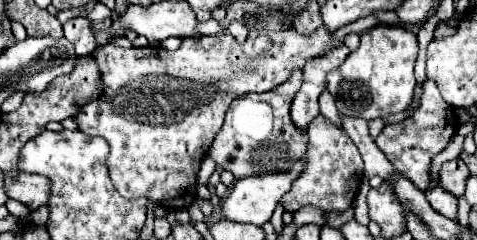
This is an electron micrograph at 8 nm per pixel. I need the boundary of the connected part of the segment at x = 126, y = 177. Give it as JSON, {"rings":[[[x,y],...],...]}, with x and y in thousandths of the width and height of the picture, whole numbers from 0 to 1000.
{"rings":[[[677,108],[665,117],[652,150],[631,150],[623,125],[585,125],[585,133],[564,133],[564,142],[543,142],[535,125],[522,133],[514,183],[501,183],[476,125],[451,142],[451,150],[421,150],[417,167],[384,167],[384,192],[367,217],[354,217],[354,208],[342,208],[338,192],[308,192],[308,200],[249,200],[241,183],[224,183],[224,192],[212,192],[212,200],[199,200],[191,217],[191,242],[199,242],[203,275],[208,275],[208,300],[212,300],[212,342],[216,342],[216,392],[208,400],[208,417],[195,417],[187,433],[178,433],[178,450],[166,458],[166,475],[157,483],[157,508],[166,525],[166,542],[174,558],[187,558],[187,567],[208,567],[216,583],[224,583],[229,600],[229,650],[224,650],[224,700],[229,700],[229,733],[233,733],[233,758],[237,775],[245,783],[245,800],[258,817],[258,825],[312,825],[321,833],[325,850],[338,850],[338,842],[363,842],[367,850],[367,875],[375,867],[392,867],[400,858],[400,833],[413,825],[413,800],[409,800],[409,775],[413,775],[413,717],[417,717],[417,683],[421,667],[430,658],[438,608],[447,600],[459,533],[468,525],[468,492],[472,492],[472,467],[480,450],[480,433],[505,400],[505,392],[518,392],[518,383],[560,383],[560,375],[572,375],[581,367],[585,350],[593,350],[610,292],[614,283],[635,283],[639,258],[648,242],[660,242],[660,233],[673,233],[677,217],[686,217],[694,192],[715,192],[719,175],[706,175],[698,167],[698,142],[690,125],[681,125]]]}

